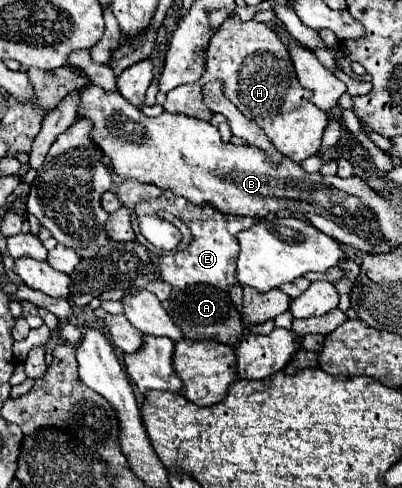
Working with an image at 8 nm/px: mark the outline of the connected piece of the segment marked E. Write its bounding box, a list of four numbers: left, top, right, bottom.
[153,199,257,289]

